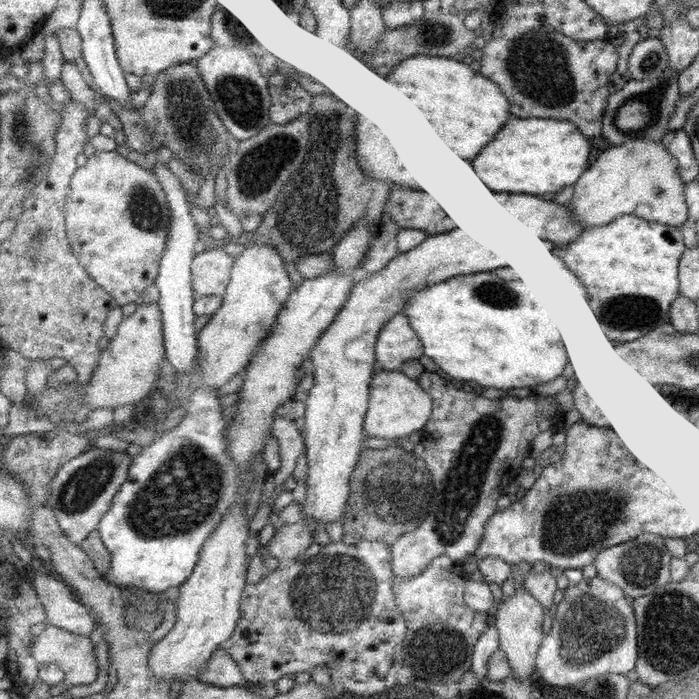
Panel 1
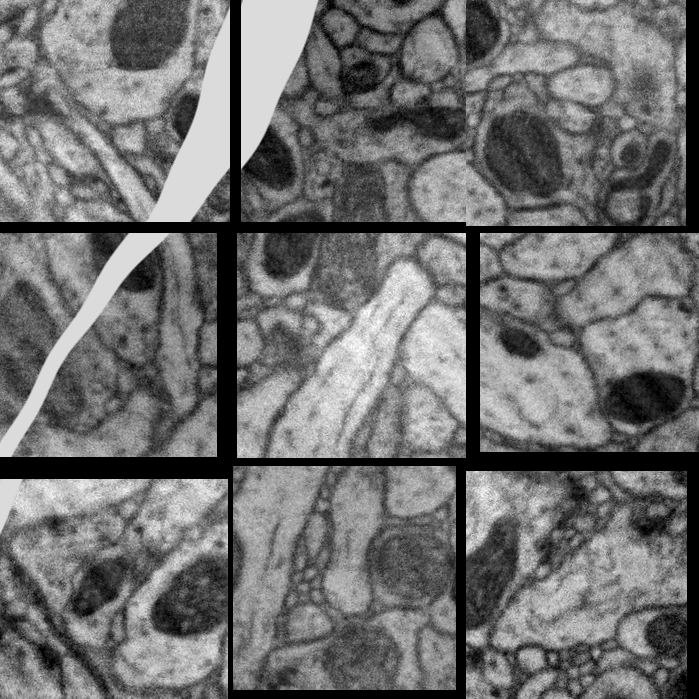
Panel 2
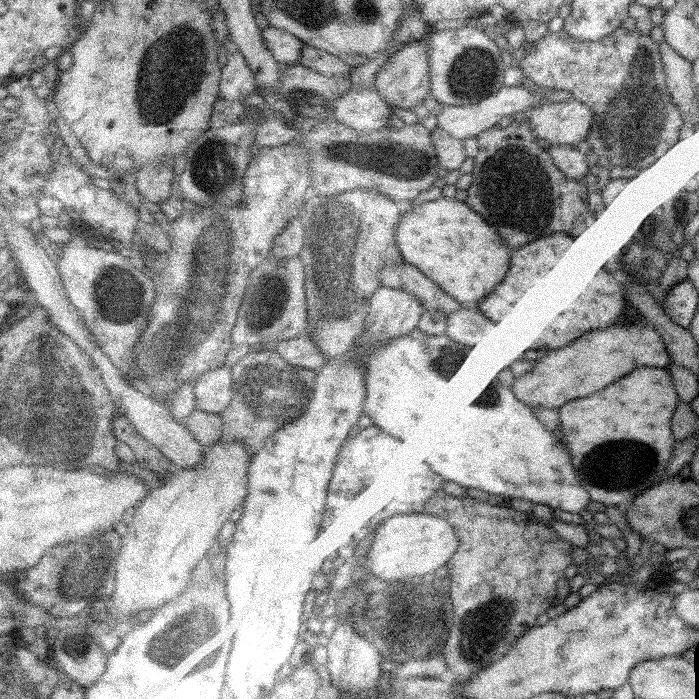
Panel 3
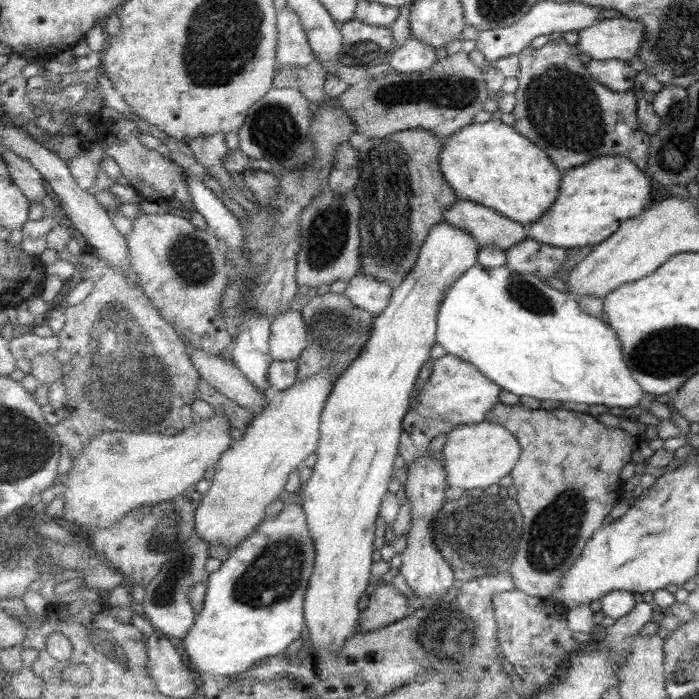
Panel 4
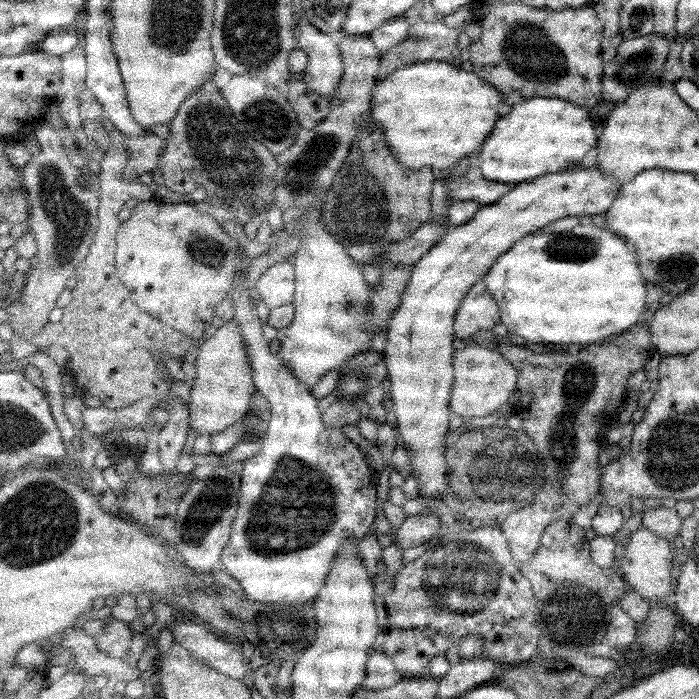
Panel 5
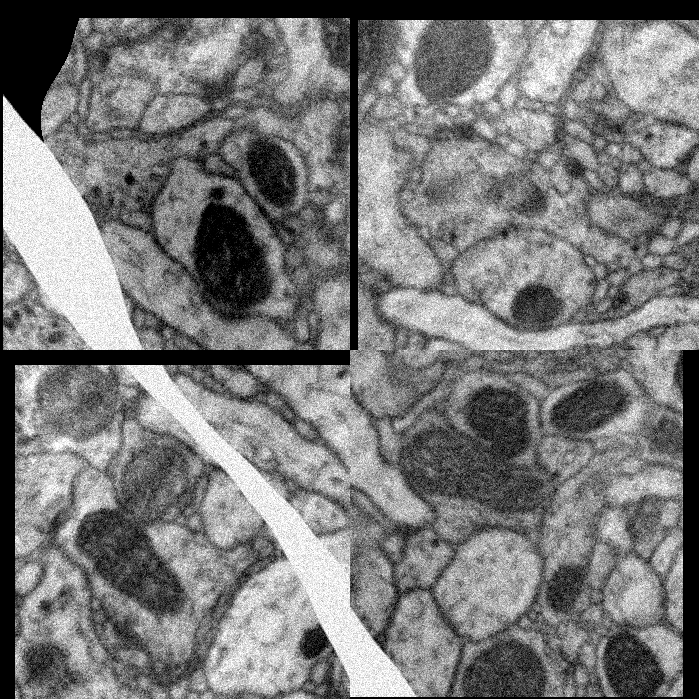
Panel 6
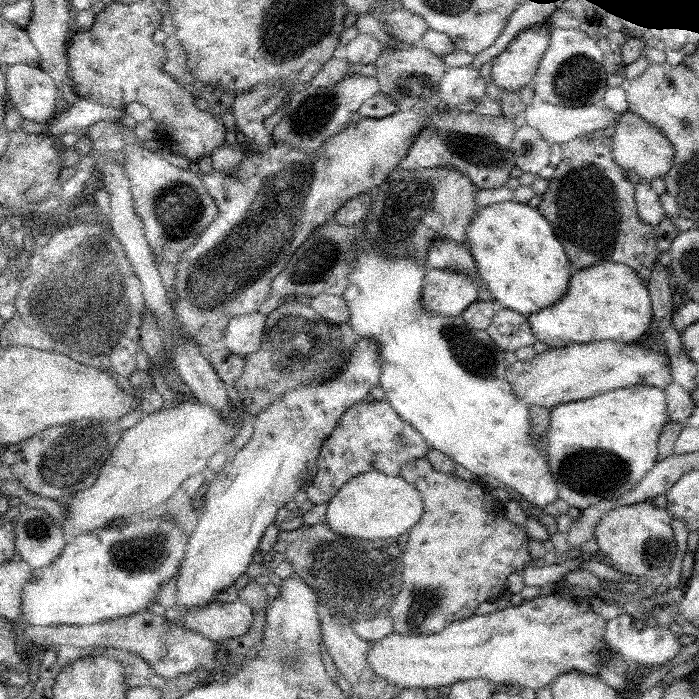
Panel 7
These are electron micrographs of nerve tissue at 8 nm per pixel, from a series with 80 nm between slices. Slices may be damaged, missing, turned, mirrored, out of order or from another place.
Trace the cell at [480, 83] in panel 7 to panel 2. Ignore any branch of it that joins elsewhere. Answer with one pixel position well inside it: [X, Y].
[406, 92]

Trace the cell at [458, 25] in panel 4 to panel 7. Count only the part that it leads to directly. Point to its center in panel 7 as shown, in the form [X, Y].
[520, 66]

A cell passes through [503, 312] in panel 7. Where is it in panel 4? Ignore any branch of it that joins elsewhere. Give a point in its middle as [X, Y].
[531, 256]

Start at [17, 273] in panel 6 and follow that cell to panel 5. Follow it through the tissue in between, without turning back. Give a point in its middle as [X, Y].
[382, 673]

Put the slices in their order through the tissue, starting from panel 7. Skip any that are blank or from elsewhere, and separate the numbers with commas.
7, 3, 4, 2, 6, 1, 5

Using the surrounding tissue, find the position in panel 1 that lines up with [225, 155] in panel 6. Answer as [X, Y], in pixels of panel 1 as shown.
[80, 541]

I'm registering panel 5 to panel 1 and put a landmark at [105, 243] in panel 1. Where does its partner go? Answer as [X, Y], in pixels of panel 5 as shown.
[164, 286]

